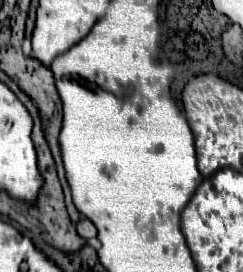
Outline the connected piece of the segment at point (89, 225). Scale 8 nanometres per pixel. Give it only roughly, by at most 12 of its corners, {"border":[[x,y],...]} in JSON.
{"border":[[90,219],[78,221],[78,233],[84,239],[96,237],[96,227]]}

